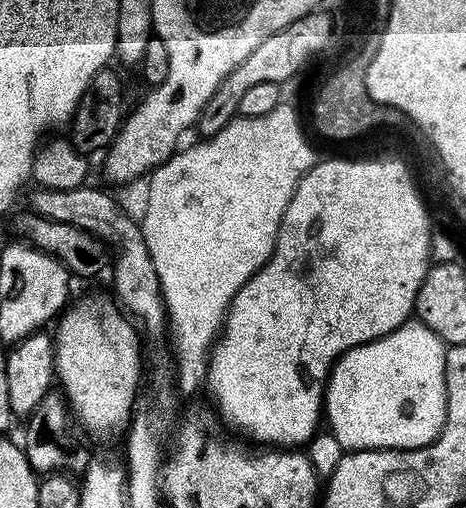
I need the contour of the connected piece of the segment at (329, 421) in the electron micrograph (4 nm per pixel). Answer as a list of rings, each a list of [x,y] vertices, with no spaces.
[[[412,319],[381,339],[353,347],[339,356],[325,382],[325,425],[345,451],[420,449],[432,445],[447,418],[445,363],[448,346],[421,320]]]

